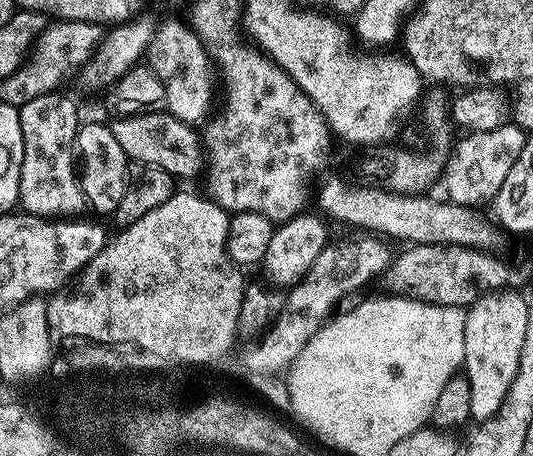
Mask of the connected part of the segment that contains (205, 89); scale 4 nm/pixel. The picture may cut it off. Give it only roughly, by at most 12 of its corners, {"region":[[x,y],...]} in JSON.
{"region":[[155,20],[143,56],[165,110],[191,125],[210,101],[210,58],[185,22]]}

